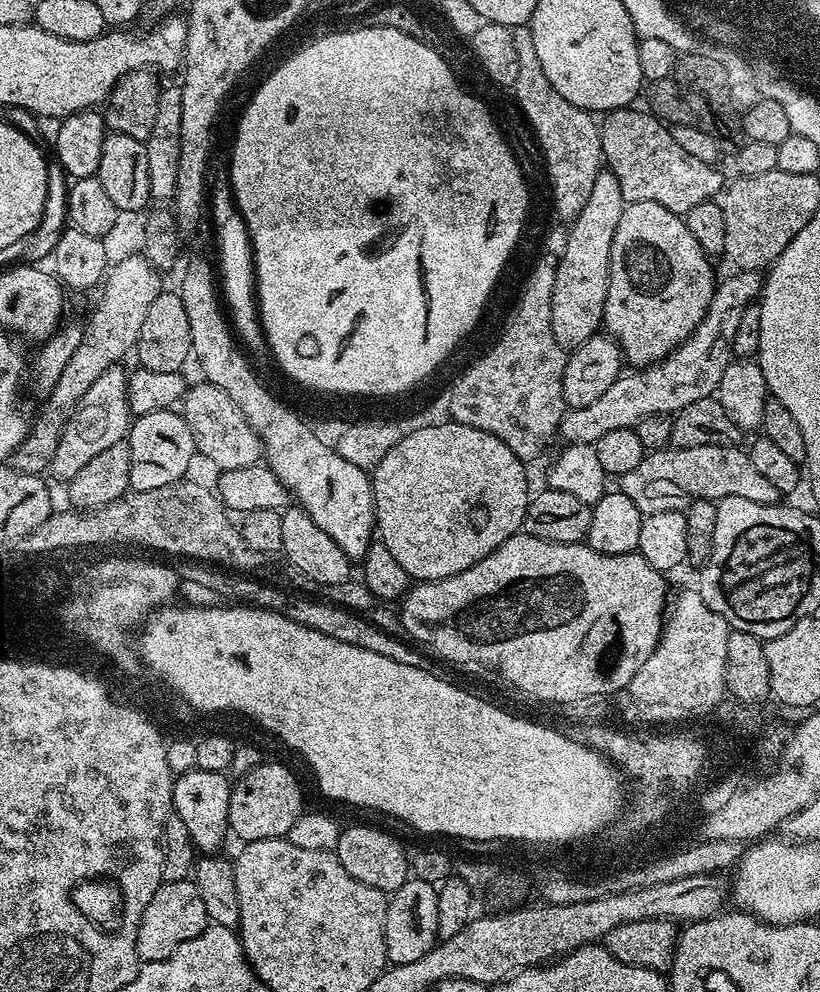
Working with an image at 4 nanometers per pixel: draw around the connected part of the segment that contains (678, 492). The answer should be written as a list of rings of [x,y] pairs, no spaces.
[[[690,446],[689,448],[663,448],[660,452],[649,452],[629,470],[618,478],[618,490],[638,506],[638,510],[645,516],[658,514],[659,512],[678,512],[687,509],[693,500],[711,500],[719,502],[726,498],[750,498],[750,502],[762,502],[763,504],[774,504],[781,499],[779,492],[773,483],[758,474],[754,462],[750,462],[747,451],[737,446]]]

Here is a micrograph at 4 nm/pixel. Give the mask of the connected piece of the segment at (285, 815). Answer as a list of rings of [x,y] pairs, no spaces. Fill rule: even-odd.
[[[261,762],[258,767],[233,783],[228,827],[231,835],[236,835],[240,842],[284,838],[305,808],[306,804],[300,797],[300,784],[296,781],[295,774],[280,764]]]

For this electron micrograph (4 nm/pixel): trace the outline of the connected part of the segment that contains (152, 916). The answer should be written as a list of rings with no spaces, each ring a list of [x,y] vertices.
[[[192,879],[165,882],[160,885],[154,898],[150,898],[146,910],[142,910],[142,918],[136,927],[136,952],[144,962],[170,958],[170,954],[174,954],[174,950],[178,950],[182,942],[198,938],[198,934],[202,934],[209,923],[206,906]]]

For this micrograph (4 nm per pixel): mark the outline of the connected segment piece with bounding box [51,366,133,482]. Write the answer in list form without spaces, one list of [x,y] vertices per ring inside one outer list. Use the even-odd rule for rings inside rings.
[[[117,366],[106,370],[106,374],[102,374],[102,378],[98,378],[98,382],[94,382],[94,386],[90,386],[90,390],[82,394],[79,407],[66,422],[51,467],[51,471],[56,472],[57,478],[62,482],[69,482],[86,462],[127,437],[133,415],[128,406],[128,372],[122,369],[123,367]]]

